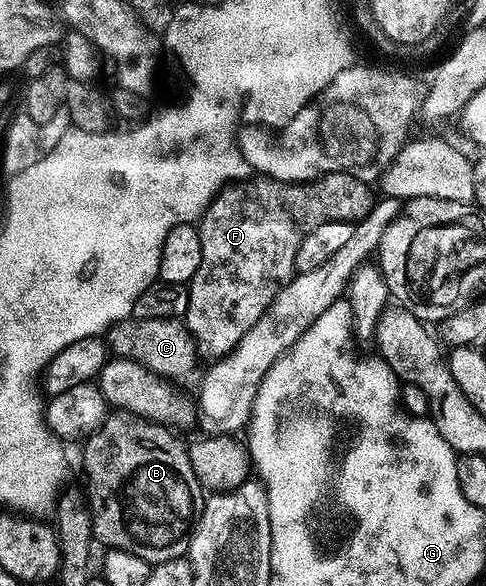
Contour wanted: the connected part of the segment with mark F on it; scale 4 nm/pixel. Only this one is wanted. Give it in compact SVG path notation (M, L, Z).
M329 173L318 177L316 181L275 181L272 179L246 180L244 183L227 185L201 214L197 225L199 244L203 247L203 259L199 271L189 280L187 311L184 315L186 329L196 345L198 358L212 363L218 357L226 357L236 347L239 339L259 323L259 319L268 314L273 301L282 288L297 273L295 255L299 243L328 221L358 222L373 209L375 196L366 182L355 179L346 173Z

